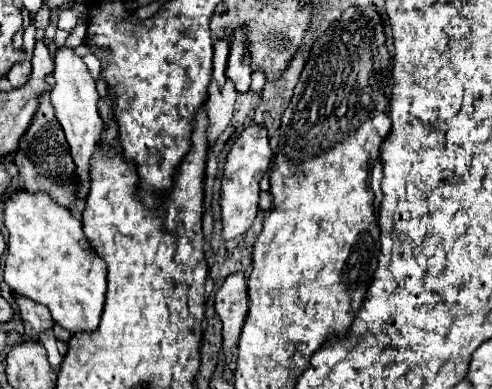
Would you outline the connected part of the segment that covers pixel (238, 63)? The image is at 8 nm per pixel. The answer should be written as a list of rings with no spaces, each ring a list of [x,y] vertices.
[[[235,32],[235,38],[231,40],[231,52],[225,76],[235,84],[237,92],[249,92],[251,70],[247,68],[247,54],[243,52],[243,32]]]

